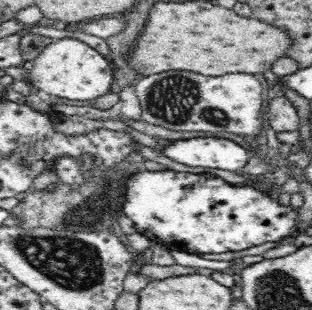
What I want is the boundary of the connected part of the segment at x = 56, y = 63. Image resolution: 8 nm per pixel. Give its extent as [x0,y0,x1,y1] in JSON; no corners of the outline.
[29,38,112,100]

